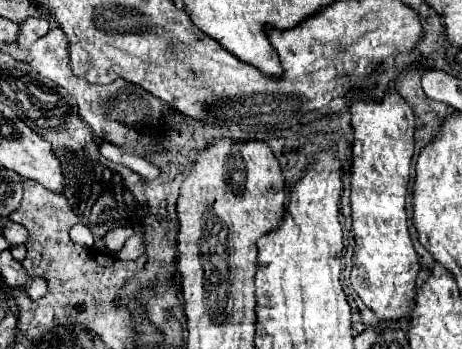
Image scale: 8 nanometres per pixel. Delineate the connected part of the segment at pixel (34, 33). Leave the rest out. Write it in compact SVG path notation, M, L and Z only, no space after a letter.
M27 18L21 24L21 34L19 34L19 46L21 50L29 50L41 36L49 32L51 24L45 18Z

